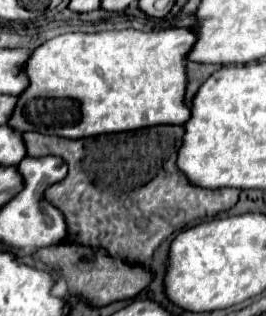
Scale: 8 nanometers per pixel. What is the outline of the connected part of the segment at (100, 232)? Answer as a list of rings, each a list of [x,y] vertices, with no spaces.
[[[151,126],[133,132],[105,134],[87,140],[67,140],[55,136],[41,136],[35,132],[23,134],[27,156],[41,158],[53,154],[61,156],[69,164],[69,174],[61,182],[45,190],[45,200],[51,202],[55,208],[59,208],[65,216],[67,222],[65,242],[77,246],[103,248],[109,256],[121,258],[123,262],[131,264],[147,264],[153,256],[153,250],[173,232],[181,230],[185,224],[193,220],[227,212],[239,200],[239,190],[235,188],[203,190],[191,186],[187,178],[179,174],[173,160],[181,146],[181,138],[183,138],[183,126]]]

